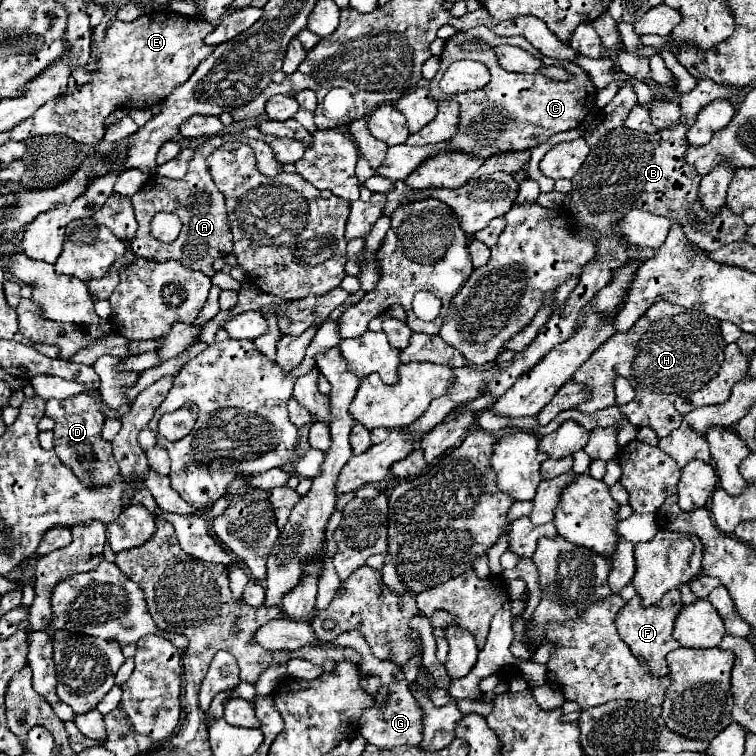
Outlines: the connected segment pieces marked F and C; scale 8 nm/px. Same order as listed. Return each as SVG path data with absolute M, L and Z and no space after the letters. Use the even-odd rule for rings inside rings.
M668 590L660 604L654 604L650 608L644 608L640 604L642 600L638 596L634 596L632 600L626 602L626 606L616 614L616 626L618 626L618 634L620 638L628 644L630 652L642 662L644 660L644 668L650 676L656 676L656 678L662 678L668 674L668 668L666 668L666 654L680 648L680 642L676 642L672 638L672 626L674 626L674 620L682 608L682 600L680 600L680 592L678 590Z
M476 26L472 30L464 30L464 32L456 32L452 38L446 40L444 52L442 52L442 62L440 62L440 70L438 74L430 80L430 92L436 100L456 100L460 104L460 130L458 136L444 142L444 144L434 144L434 146L422 146L422 148L412 148L412 146L390 146L386 152L386 158L382 162L382 166L376 170L378 176L390 178L390 180L404 180L410 172L414 172L422 160L426 160L428 156L432 156L434 152L442 152L442 150L462 150L462 152L472 152L482 156L484 160L500 154L500 152L518 152L518 150L530 150L542 142L546 142L550 136L558 134L558 132L566 132L572 128L578 128L580 122L586 118L586 114L594 108L596 102L596 88L592 84L592 80L588 78L588 74L578 66L578 64L558 64L552 58L542 56L526 38L522 36L512 36L512 38L504 38L494 34L490 28L484 26ZM468 40L482 40L486 46L480 50L472 50L466 52L462 50L462 44ZM500 44L512 44L512 46L520 46L524 50L528 50L530 54L538 56L544 64L548 66L562 66L570 80L560 82L560 80L552 80L548 76L522 76L522 74L512 74L506 72L500 64L498 58L494 54L494 48ZM460 58L468 58L468 60L478 60L484 62L488 66L488 70L492 72L492 80L488 82L488 86L484 86L482 90L476 92L466 92L464 96L452 96L448 98L444 92L440 92L438 82L442 72L448 68L448 64L460 60Z

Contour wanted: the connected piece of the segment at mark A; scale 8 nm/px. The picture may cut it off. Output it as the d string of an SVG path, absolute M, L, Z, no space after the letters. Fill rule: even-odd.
M212 136L198 148L194 148L194 158L190 160L188 172L180 180L170 180L152 174L144 188L132 196L132 206L136 212L138 220L138 232L134 240L130 242L130 248L136 256L142 258L156 258L156 260L180 260L184 266L192 270L200 270L206 276L214 276L216 270L212 268L216 258L228 256L232 252L232 232L226 216L226 206L224 206L224 196L218 192L218 188L212 184L212 178L208 176L206 168L206 158L214 148L222 146L222 136ZM158 212L174 212L182 220L182 234L170 242L164 244L156 240L150 234L150 220Z

